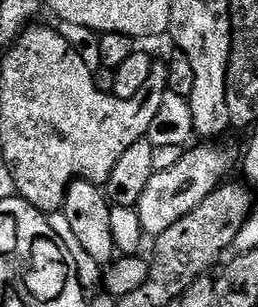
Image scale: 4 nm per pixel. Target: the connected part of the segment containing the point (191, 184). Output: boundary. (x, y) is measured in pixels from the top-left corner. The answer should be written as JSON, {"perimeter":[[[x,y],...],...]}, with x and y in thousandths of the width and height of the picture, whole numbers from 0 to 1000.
{"perimeter":[[[849,476],[787,479],[802,482],[744,479],[725,489],[744,495],[713,492],[705,498],[713,508],[682,534],[655,537],[636,560],[601,554],[578,580],[574,603],[531,668],[547,736],[574,772],[605,775],[682,733],[702,710],[717,710],[725,697],[764,681],[795,645],[826,632],[833,612],[884,583],[880,557],[895,547],[891,502],[864,482],[833,482]]]}

